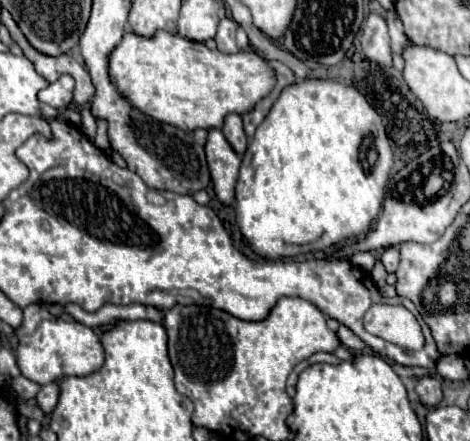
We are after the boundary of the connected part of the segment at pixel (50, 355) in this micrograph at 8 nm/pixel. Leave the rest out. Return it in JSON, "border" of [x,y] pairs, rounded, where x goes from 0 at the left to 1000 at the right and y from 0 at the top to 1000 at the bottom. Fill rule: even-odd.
{"border":[[[72,687],[51,701],[51,732],[43,746],[34,746],[34,760],[43,764],[43,782],[34,791],[38,832],[51,855],[85,873],[132,864],[153,850],[183,855],[221,828],[213,760],[166,728],[140,732],[128,719],[115,719],[89,687]]]}

